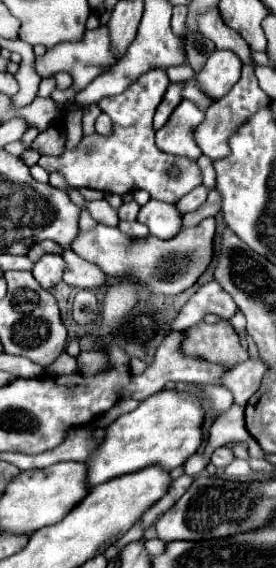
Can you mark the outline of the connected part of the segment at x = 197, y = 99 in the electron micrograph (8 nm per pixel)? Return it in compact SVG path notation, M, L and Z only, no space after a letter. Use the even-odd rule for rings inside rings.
M192 77L192 79L184 81L182 97L184 97L184 99L194 101L202 111L206 111L206 109L212 105L212 97L208 97L208 95L198 87L198 79L196 79L196 77Z

